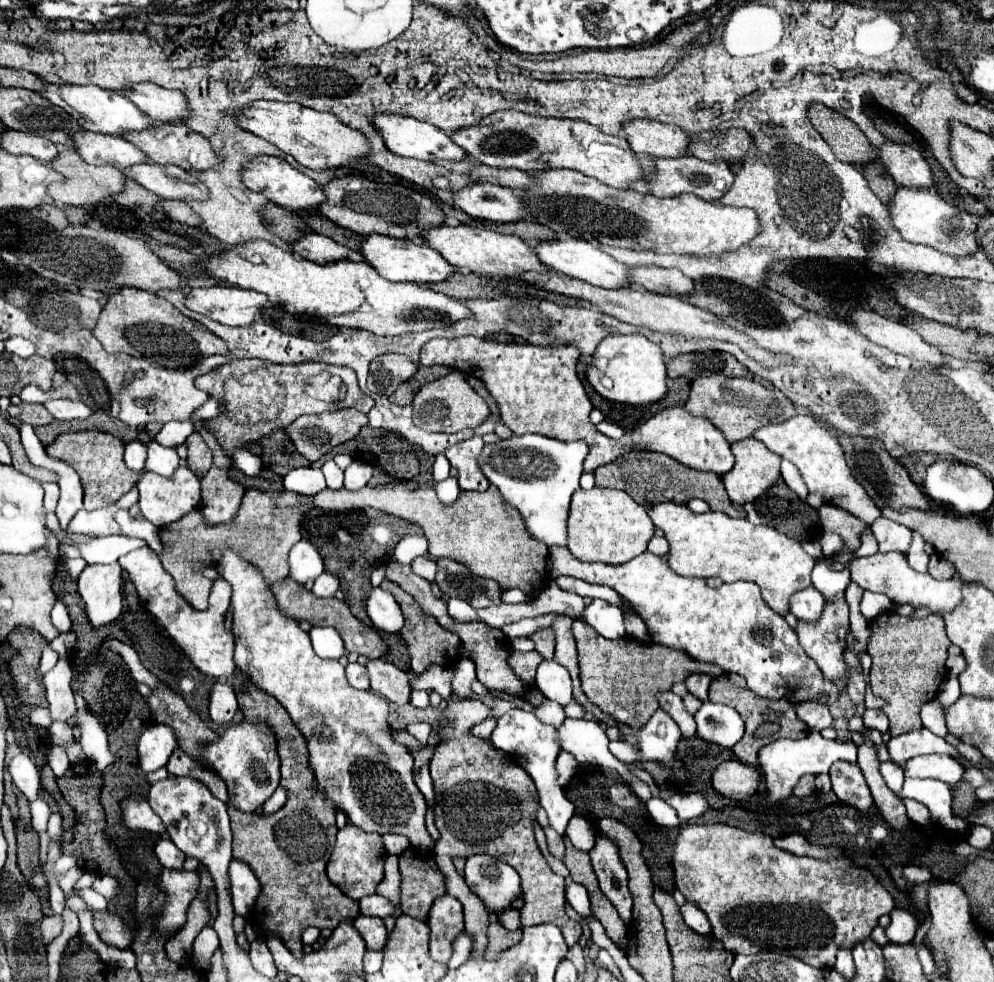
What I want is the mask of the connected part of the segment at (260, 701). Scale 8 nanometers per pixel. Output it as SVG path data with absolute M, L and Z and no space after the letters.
M239 670L235 672L233 688L235 688L243 718L247 722L263 722L275 734L277 750L279 750L279 758L281 758L281 778L283 778L283 786L289 790L289 798L287 798L285 806L271 816L241 814L239 810L229 808L231 830L233 830L233 858L247 862L261 882L261 894L259 894L251 914L247 916L247 920L257 924L259 932L275 932L283 940L283 944L293 952L293 956L301 958L303 956L301 934L305 928L315 926L315 928L333 930L341 922L349 922L349 920L353 922L353 918L359 916L359 904L353 898L347 898L325 874L325 866L327 866L327 860L333 852L335 836L339 830L335 826L335 808L333 808L333 802L327 802L325 794L313 790L315 776L311 774L311 766L307 762L307 742L305 742L303 734L299 732L299 728L291 722L287 710L275 698L271 698L267 692L259 690L251 680L247 680L247 674L243 674Z

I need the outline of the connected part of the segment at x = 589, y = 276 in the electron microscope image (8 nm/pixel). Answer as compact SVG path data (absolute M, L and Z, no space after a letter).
M567 238L567 240L541 240L541 242L531 242L531 248L535 250L537 258L549 266L551 270L559 272L559 274L567 274L571 278L583 280L587 284L593 286L601 286L601 288L625 288L629 284L627 278L627 266L613 260L609 254L601 252L597 246L579 240L579 238Z

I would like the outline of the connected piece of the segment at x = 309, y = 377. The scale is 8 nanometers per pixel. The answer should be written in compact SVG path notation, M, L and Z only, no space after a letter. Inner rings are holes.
M241 358L197 376L195 386L219 400L219 418L207 420L205 428L215 436L229 458L235 450L243 450L247 444L259 442L271 434L271 430L289 426L301 414L319 414L339 408L357 408L361 412L369 412L373 406L373 398L361 392L357 376L351 368L325 362L273 364L259 358ZM339 386L347 386L345 398L339 398Z

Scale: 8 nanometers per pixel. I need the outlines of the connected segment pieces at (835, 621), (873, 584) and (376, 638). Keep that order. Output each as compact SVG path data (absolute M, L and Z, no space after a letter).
M837 594L835 600L825 602L825 610L819 618L819 622L797 622L795 634L803 646L803 650L817 662L817 666L823 670L825 678L829 680L849 680L849 670L843 664L843 650L847 646L847 634L849 634L849 606L845 602L843 594Z
M887 552L887 554L873 554L867 558L853 558L847 562L847 568L851 572L851 580L859 584L863 590L869 592L881 592L889 596L891 602L895 604L911 604L915 608L921 606L931 606L933 614L943 614L951 612L959 602L961 602L961 582L951 578L951 580L935 580L929 574L919 574L915 572L909 564L905 554L901 552Z
M287 578L287 580L283 580L283 582L277 582L271 590L273 590L275 598L277 598L279 608L281 608L287 616L291 616L291 618L295 618L295 620L307 620L307 622L311 622L313 626L333 626L333 628L341 634L347 652L363 654L363 656L367 656L369 660L381 658L381 656L385 654L387 646L385 646L385 642L381 640L381 636L379 636L371 626L359 622L359 620L351 614L349 606L347 606L343 600L337 600L337 598L317 598L311 590L307 590L305 586L299 586L293 578Z

